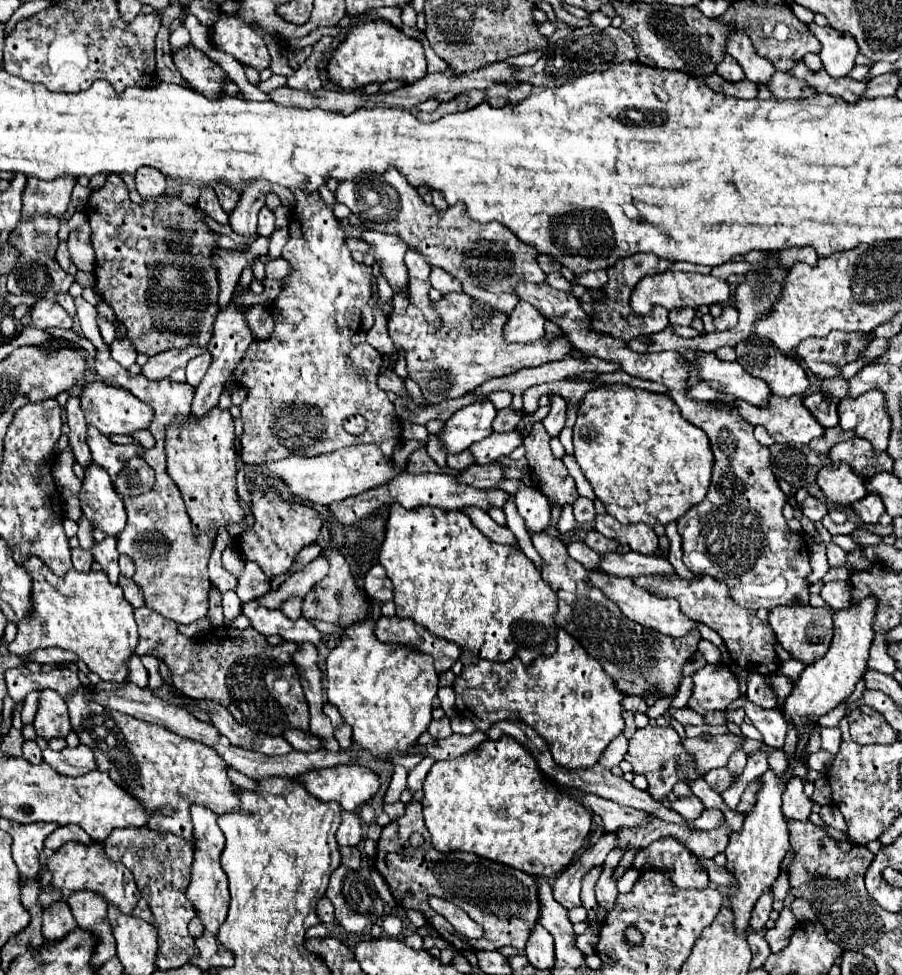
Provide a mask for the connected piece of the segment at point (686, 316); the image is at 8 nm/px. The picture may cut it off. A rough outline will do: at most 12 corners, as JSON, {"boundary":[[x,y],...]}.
{"boundary":[[673,309],[671,325],[691,325],[695,309]]}

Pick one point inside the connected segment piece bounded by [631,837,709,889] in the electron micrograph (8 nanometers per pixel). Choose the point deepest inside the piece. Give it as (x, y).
(667, 855)

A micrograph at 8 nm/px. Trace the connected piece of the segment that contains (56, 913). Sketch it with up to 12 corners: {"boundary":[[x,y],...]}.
{"boundary":[[63,901],[43,913],[47,941],[63,939],[75,929],[71,909]]}

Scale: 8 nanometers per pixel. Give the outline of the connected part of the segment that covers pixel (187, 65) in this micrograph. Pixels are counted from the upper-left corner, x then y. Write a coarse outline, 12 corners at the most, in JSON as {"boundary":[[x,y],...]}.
{"boundary":[[203,51],[173,53],[183,79],[211,99],[229,77]]}

